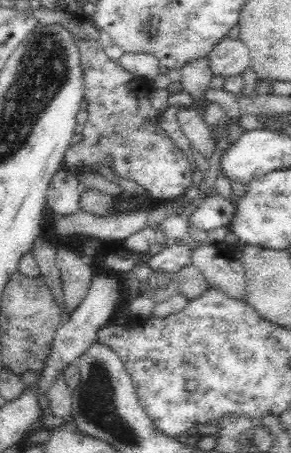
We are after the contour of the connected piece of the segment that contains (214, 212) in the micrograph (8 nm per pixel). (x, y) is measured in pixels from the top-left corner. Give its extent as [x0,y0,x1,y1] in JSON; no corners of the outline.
[189,194,236,231]

